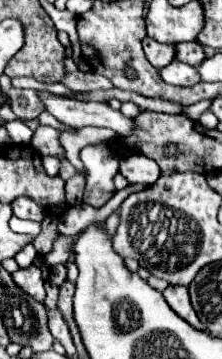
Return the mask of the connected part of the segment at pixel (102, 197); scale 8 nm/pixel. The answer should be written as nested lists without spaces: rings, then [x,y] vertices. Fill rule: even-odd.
[[[87,145],[81,151],[81,161],[85,165],[85,195],[83,201],[95,209],[103,207],[113,195],[113,177],[119,171],[119,155],[107,145]]]

